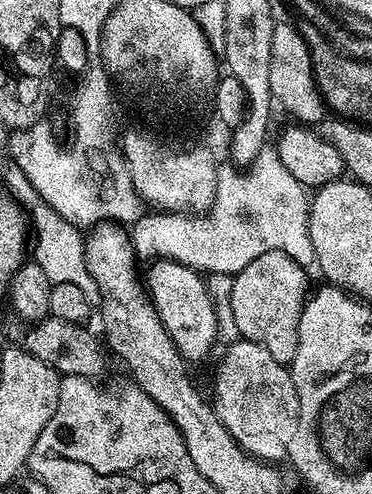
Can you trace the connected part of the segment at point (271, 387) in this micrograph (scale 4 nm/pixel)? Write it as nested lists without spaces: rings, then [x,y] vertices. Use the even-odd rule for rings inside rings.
[[[238,339],[224,351],[214,376],[210,405],[218,421],[236,438],[243,451],[263,462],[284,460],[289,453],[299,398],[294,392],[290,371],[276,362],[264,346],[251,340]]]

